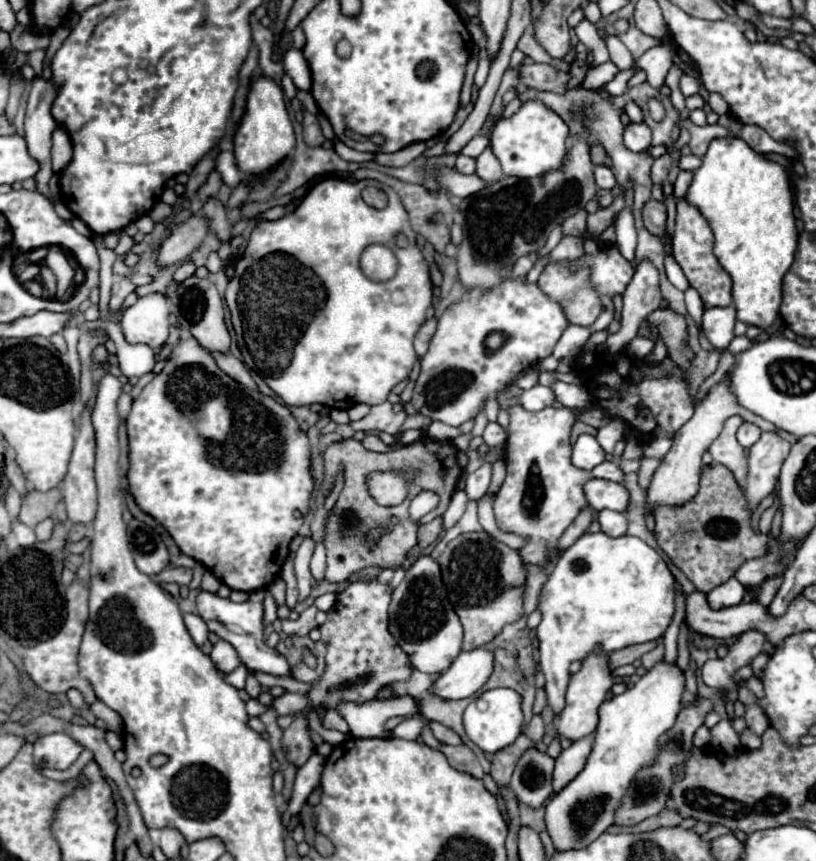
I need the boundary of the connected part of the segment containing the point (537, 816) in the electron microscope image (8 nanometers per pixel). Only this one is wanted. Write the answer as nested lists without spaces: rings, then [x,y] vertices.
[[[523,806],[523,808],[519,810],[519,816],[521,816],[521,824],[523,824],[523,826],[533,828],[535,832],[543,832],[543,830],[545,830],[545,808],[531,810],[531,808]]]

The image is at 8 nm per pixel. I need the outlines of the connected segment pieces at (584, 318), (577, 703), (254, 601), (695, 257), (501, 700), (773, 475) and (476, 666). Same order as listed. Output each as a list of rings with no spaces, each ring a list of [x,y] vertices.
[[[551,262],[539,276],[539,286],[545,294],[565,306],[571,324],[589,326],[601,314],[601,302],[587,282],[589,270],[569,272],[567,268]]]
[[[597,646],[597,650],[591,650],[581,660],[581,670],[571,676],[571,682],[567,688],[567,706],[553,720],[557,734],[561,738],[571,738],[571,740],[579,740],[591,734],[597,728],[597,710],[601,702],[607,700],[611,686],[613,686],[613,676],[611,676],[611,666],[609,666],[609,654],[601,650],[601,646]]]
[[[255,590],[249,594],[247,602],[235,604],[229,598],[221,598],[217,594],[199,592],[197,596],[197,614],[207,622],[209,630],[215,632],[219,638],[227,640],[239,652],[241,662],[247,664],[253,672],[265,672],[271,676],[291,676],[289,662],[275,650],[265,644],[265,626],[263,626],[263,598],[265,590]]]
[[[687,200],[677,202],[677,224],[675,224],[675,236],[673,236],[673,254],[677,264],[683,268],[689,284],[697,288],[697,292],[703,298],[705,308],[713,306],[729,306],[731,300],[731,280],[727,272],[721,268],[719,260],[713,254],[713,232],[701,212],[687,204]]]
[[[493,688],[483,692],[479,698],[475,698],[467,710],[465,710],[465,732],[467,736],[489,754],[495,754],[497,750],[509,746],[515,742],[515,738],[521,734],[523,728],[523,712],[521,712],[521,694],[511,688]]]
[[[763,432],[747,456],[747,482],[743,488],[747,510],[753,512],[763,498],[767,498],[779,480],[779,470],[789,456],[791,444],[779,434]]]
[[[487,646],[461,652],[437,680],[435,694],[447,700],[473,696],[493,674],[493,662],[495,654]]]

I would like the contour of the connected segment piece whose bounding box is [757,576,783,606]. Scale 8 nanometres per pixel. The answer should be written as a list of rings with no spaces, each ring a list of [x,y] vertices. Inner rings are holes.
[[[777,576],[775,580],[765,580],[765,582],[761,584],[761,592],[759,592],[759,596],[757,596],[757,602],[769,606],[771,600],[775,598],[779,586],[781,586],[781,580],[783,580],[783,576]]]

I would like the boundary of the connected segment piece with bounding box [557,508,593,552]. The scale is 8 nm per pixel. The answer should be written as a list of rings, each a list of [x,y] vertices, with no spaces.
[[[585,508],[585,510],[575,518],[575,522],[567,528],[567,532],[561,536],[559,546],[557,546],[557,552],[569,548],[569,546],[571,546],[571,544],[581,536],[581,534],[585,534],[591,522],[593,522],[593,512],[591,512],[589,508]]]

